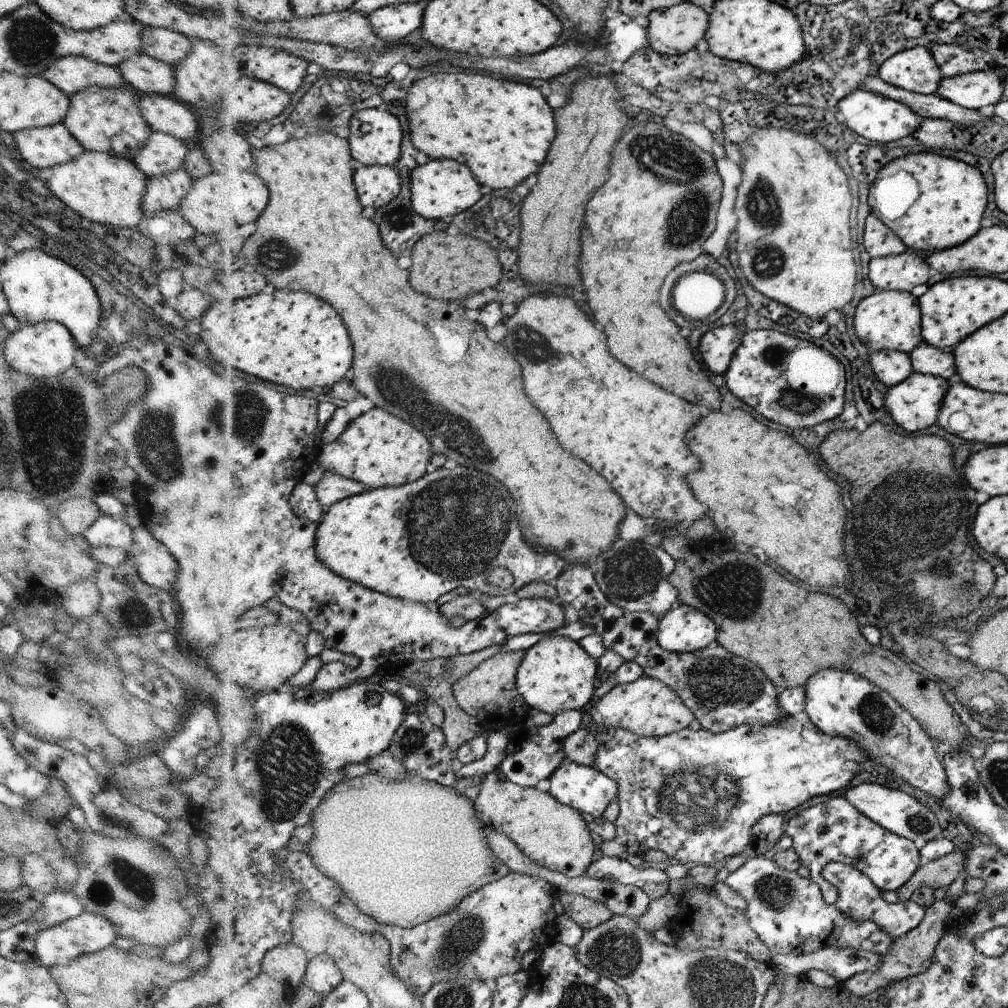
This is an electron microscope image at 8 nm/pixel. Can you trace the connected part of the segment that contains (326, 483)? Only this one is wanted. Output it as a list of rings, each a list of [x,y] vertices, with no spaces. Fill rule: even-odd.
[[[334,473],[325,474],[324,478],[316,485],[326,511],[347,498],[366,493],[366,483],[358,482],[356,479],[346,478]]]

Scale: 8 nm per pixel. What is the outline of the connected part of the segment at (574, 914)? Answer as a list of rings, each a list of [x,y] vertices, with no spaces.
[[[564,893],[560,897],[564,913],[583,930],[590,930],[611,919],[613,912],[605,905],[590,900],[586,895]]]

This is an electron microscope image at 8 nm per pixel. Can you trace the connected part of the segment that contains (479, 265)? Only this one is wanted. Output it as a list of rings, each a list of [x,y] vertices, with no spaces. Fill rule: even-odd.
[[[440,230],[425,236],[424,240],[416,245],[415,250],[412,284],[416,290],[430,294],[432,298],[464,302],[484,289],[495,288],[502,278],[502,268],[496,250],[492,250],[486,241],[475,235],[470,236],[462,232],[452,235]]]

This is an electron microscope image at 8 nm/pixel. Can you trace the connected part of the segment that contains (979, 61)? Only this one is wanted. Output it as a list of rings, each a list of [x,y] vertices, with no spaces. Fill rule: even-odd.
[[[935,44],[929,50],[942,68],[943,78],[978,71],[986,72],[992,68],[991,61],[982,53],[963,45]]]

